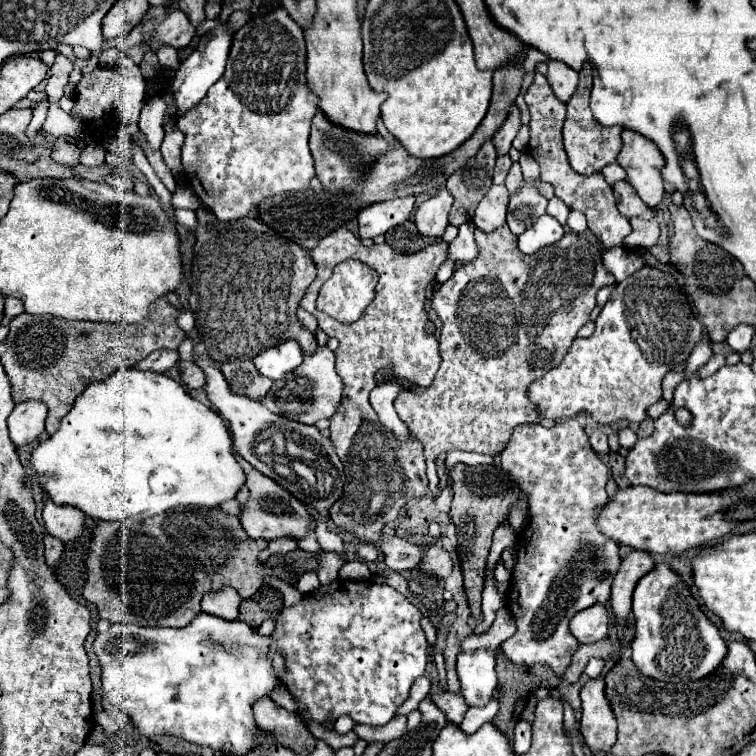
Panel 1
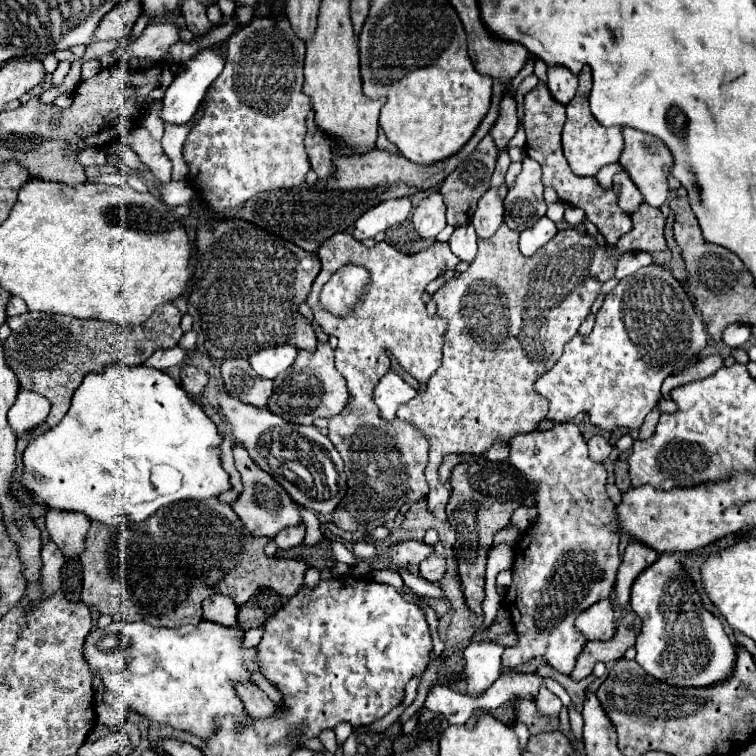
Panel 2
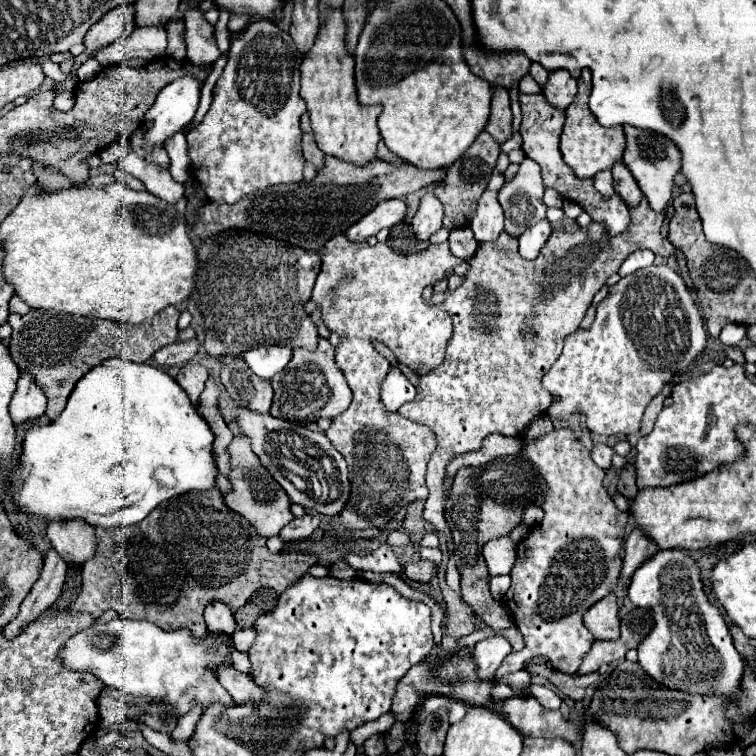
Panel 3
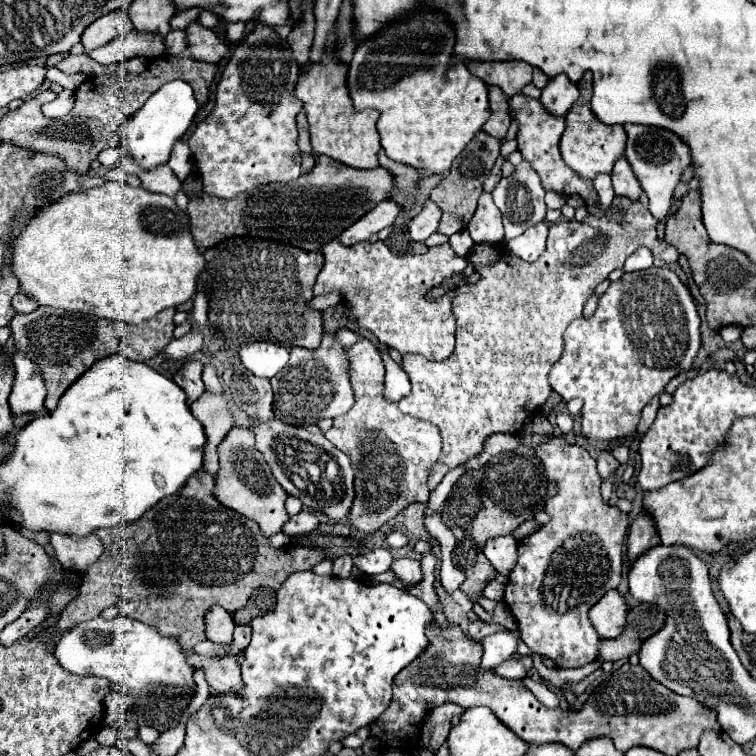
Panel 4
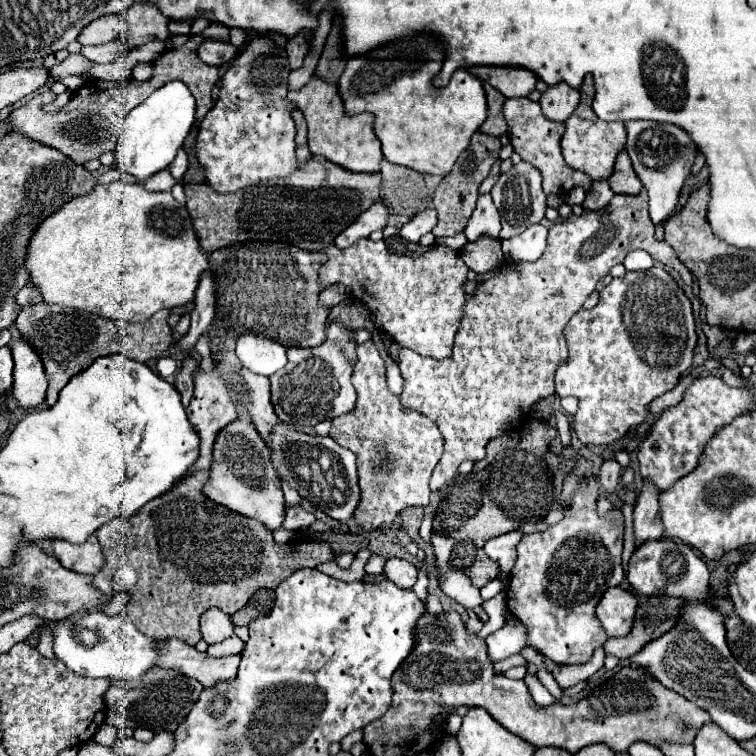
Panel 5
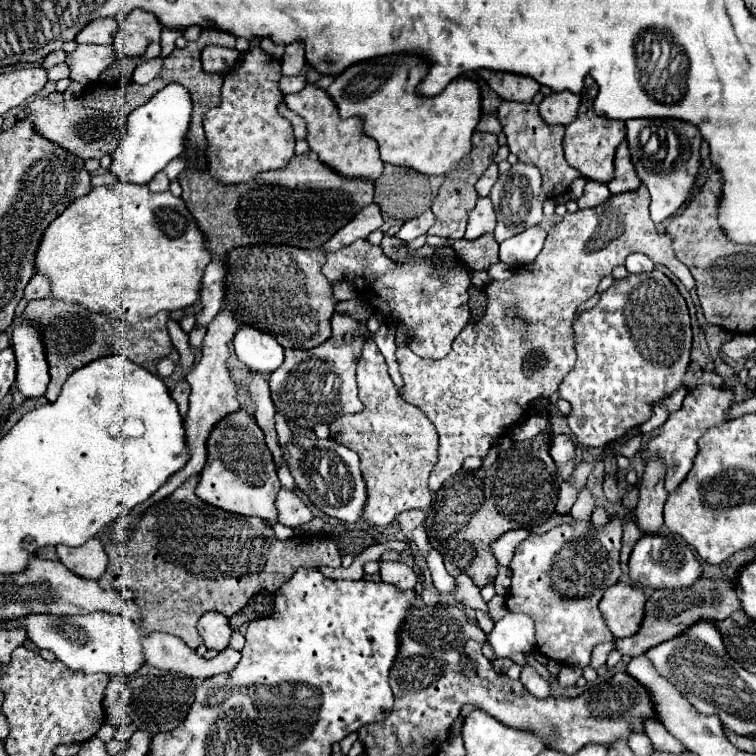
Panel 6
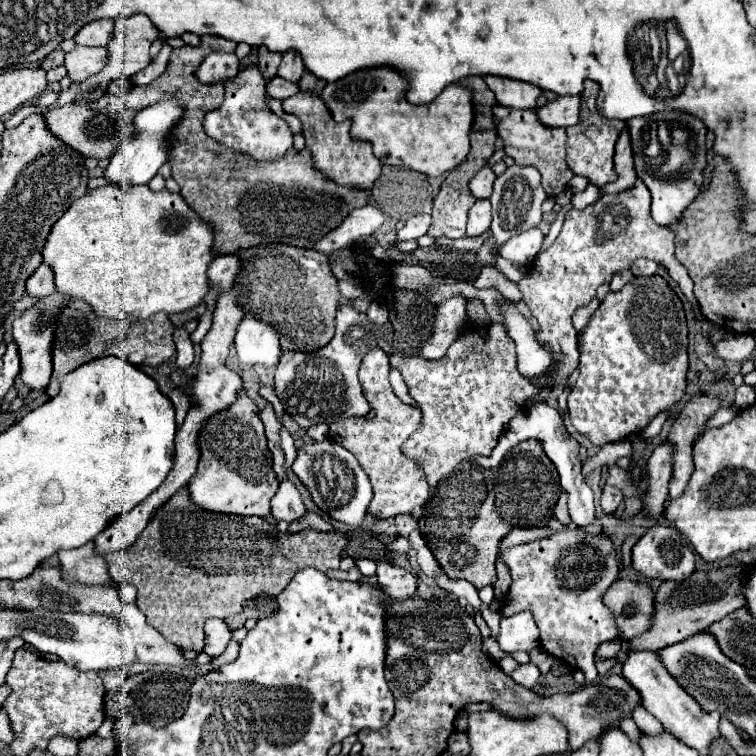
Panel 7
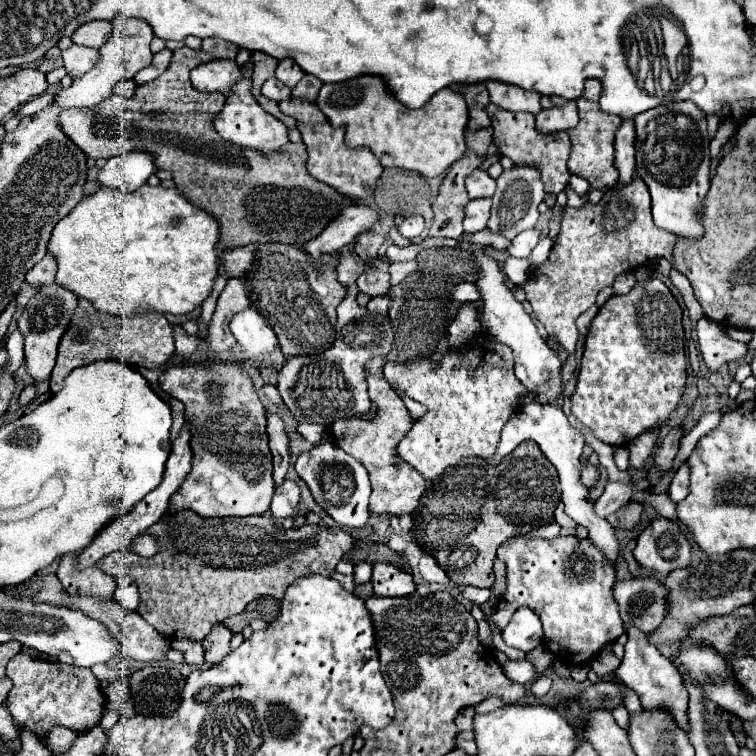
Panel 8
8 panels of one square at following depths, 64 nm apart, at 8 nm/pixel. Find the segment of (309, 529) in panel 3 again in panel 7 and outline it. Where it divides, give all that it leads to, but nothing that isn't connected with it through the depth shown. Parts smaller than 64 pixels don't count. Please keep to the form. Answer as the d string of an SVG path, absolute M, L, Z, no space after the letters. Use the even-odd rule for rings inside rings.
M282 480L278 486L276 496L272 498L272 516L276 520L294 522L306 514L298 488L290 480Z

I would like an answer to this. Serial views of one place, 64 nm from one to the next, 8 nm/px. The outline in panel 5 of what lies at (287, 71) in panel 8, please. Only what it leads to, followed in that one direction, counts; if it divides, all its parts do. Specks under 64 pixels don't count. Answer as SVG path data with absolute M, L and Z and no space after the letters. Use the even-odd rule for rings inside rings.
M298 34L296 38L288 40L286 44L286 54L288 54L288 66L290 70L298 70L308 54L308 40L306 40L306 34Z

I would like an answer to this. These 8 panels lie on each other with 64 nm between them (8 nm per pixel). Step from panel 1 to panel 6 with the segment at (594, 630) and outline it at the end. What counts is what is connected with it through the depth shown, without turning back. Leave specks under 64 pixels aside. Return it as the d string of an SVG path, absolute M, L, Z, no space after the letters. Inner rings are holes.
M622 582L610 586L600 600L600 610L604 612L606 624L616 638L634 636L640 630L644 606L646 606L644 590L640 586Z

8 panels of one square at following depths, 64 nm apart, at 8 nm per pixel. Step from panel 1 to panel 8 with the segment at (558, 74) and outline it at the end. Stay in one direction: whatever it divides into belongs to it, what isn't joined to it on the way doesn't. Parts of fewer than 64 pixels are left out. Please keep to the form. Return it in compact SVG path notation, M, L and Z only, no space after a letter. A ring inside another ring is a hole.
M568 102L566 106L558 108L548 108L548 110L542 110L538 116L536 116L536 130L540 134L556 134L556 132L562 132L562 130L570 130L578 124L578 112L576 112L576 102Z

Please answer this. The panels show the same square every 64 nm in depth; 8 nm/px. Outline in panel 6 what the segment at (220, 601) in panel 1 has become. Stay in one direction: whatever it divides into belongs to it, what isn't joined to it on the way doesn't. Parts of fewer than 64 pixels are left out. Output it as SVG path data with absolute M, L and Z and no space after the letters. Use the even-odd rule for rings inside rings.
M208 612L200 618L198 630L204 638L204 646L208 650L224 650L230 642L232 628L228 624L226 616L220 616L218 612Z

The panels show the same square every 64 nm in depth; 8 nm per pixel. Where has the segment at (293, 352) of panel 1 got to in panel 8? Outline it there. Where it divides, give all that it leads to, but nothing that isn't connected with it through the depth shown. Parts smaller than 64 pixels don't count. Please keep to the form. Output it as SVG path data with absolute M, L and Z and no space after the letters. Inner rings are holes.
M246 308L232 318L230 330L232 330L234 338L238 340L238 344L246 350L246 358L264 360L278 346L274 330L252 308Z

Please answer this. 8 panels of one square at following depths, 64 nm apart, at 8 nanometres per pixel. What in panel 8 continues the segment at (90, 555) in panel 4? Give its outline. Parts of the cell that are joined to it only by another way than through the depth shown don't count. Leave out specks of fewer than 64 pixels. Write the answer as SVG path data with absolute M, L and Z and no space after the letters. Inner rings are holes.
M64 556L60 560L60 568L56 572L62 588L70 594L94 596L98 600L112 600L116 582L112 576L100 572L96 566L90 570L76 570L76 556Z

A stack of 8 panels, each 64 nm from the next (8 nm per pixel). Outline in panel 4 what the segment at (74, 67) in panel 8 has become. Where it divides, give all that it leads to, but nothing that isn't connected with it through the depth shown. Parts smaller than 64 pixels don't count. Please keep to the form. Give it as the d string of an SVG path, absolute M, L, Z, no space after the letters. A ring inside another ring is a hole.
M130 32L88 52L88 56L100 64L114 64L114 62L126 62L146 50L154 54L162 54L164 40L160 36L140 36L138 32Z

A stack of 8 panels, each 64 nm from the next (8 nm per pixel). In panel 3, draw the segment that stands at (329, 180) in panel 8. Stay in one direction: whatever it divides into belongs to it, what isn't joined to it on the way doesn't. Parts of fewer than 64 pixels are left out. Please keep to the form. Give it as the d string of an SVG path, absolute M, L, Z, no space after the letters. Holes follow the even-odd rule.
M328 12L328 22L320 26L318 40L300 66L300 96L306 102L318 148L338 160L364 166L376 158L376 146L380 142L376 120L382 108L358 104L354 86L354 58L346 50L344 36L346 24L342 12Z

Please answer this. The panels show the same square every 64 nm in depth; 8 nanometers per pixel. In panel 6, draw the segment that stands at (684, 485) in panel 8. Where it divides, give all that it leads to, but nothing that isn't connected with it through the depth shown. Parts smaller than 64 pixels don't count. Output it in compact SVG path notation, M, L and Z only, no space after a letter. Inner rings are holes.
M710 384L696 386L686 394L682 408L670 414L670 418L658 430L656 438L650 440L648 450L644 452L644 460L654 458L654 456L662 458L662 462L666 464L666 490L668 492L676 492L676 488L686 480L688 472L692 470L694 456L698 452L698 446L696 446L698 438L704 434L704 430L718 426L720 422L726 422L726 414L732 406L732 400L734 400L734 394L730 390L714 388Z

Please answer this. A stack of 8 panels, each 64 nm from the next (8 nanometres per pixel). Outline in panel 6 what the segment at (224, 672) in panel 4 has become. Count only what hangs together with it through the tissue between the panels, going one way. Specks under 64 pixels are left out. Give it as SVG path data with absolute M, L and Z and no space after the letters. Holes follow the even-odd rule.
M140 632L140 644L142 644L142 652L144 652L144 660L148 666L154 666L154 668L162 668L162 670L174 670L174 672L182 672L190 678L196 678L196 680L206 680L208 676L216 676L216 674L224 674L224 672L230 672L238 660L240 660L240 652L236 652L234 648L224 648L216 658L212 660L206 660L202 656L196 656L194 650L190 650L182 640L176 640L174 636L168 636L168 634L162 634L162 632L150 632L150 634L142 634Z

